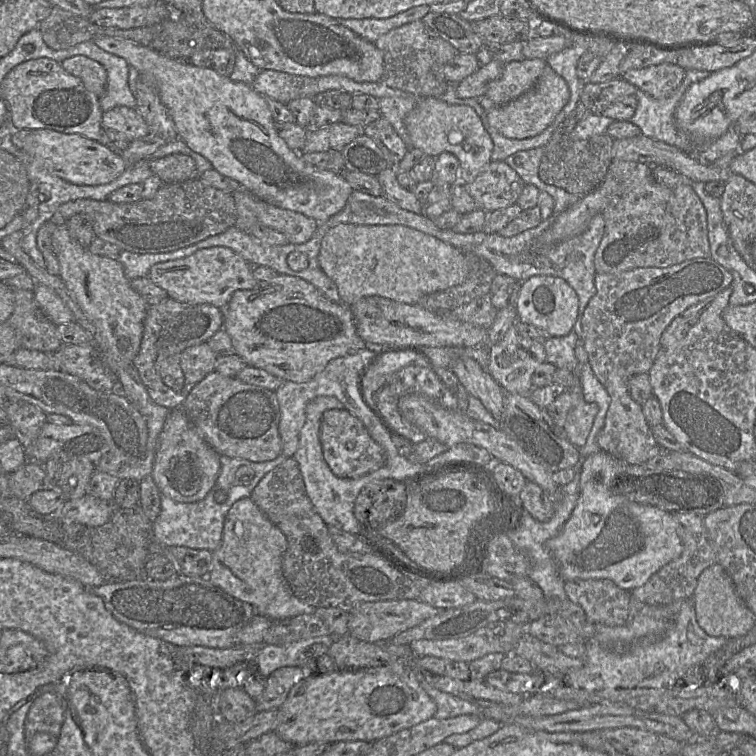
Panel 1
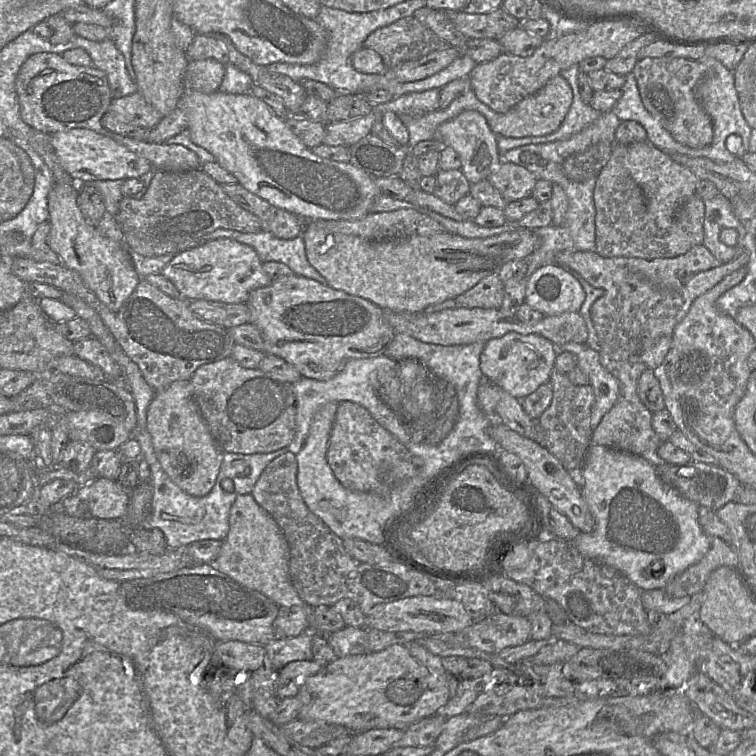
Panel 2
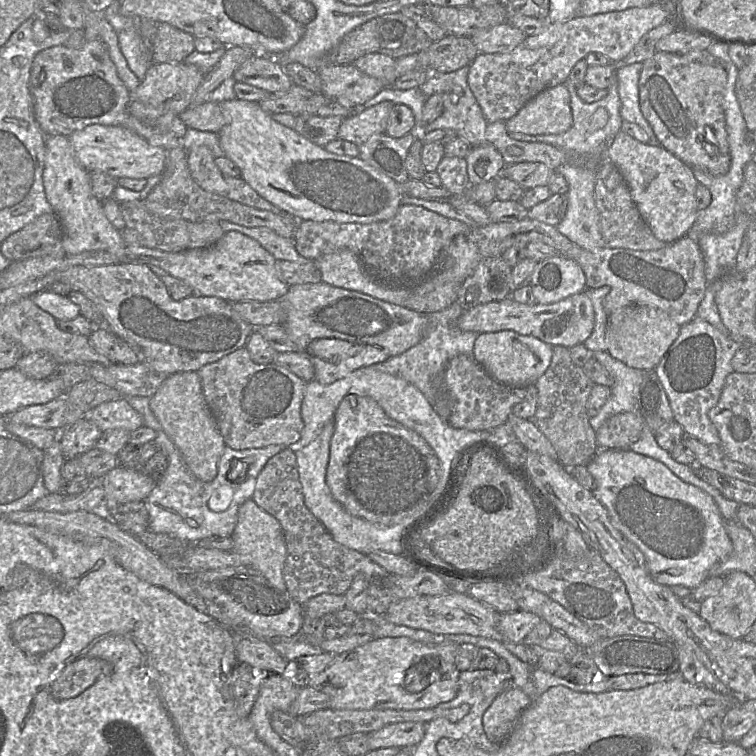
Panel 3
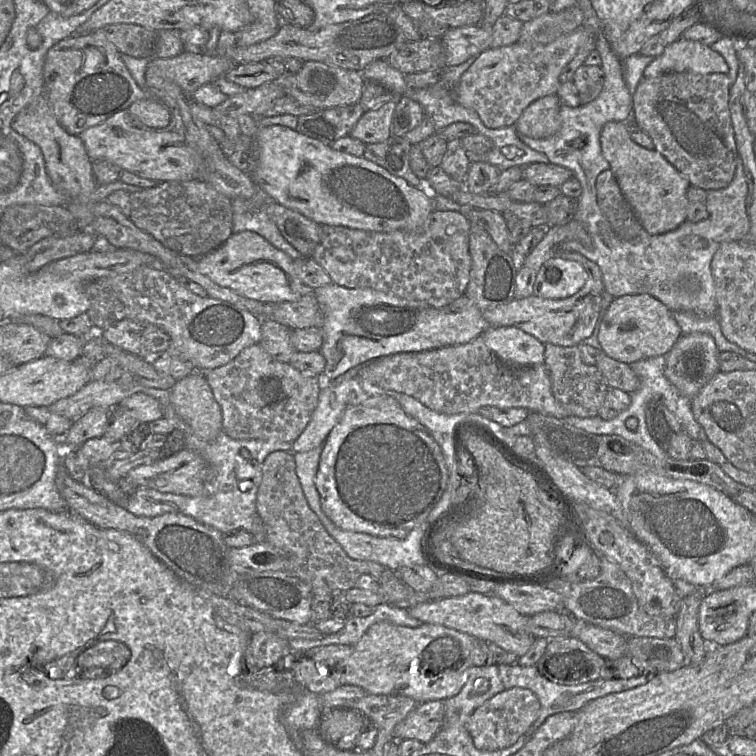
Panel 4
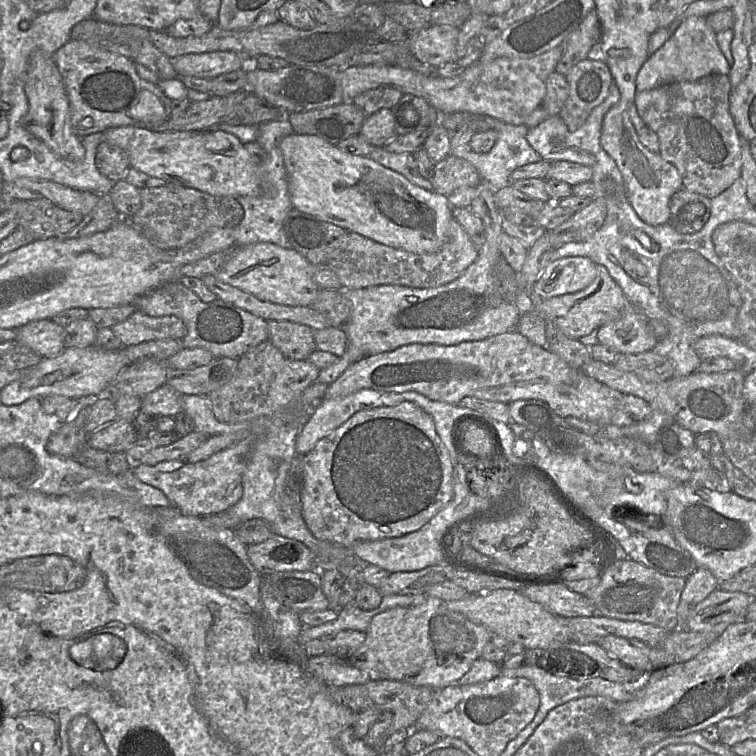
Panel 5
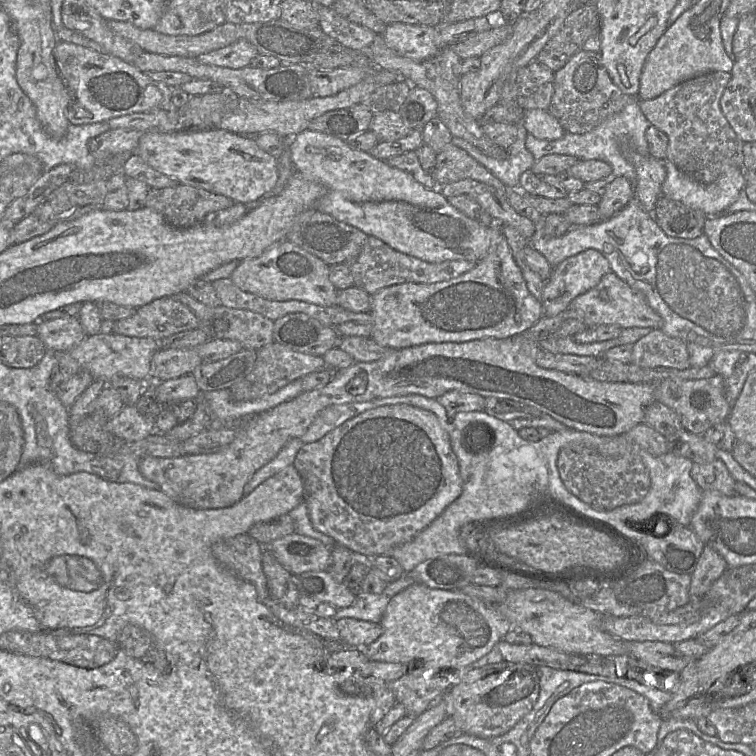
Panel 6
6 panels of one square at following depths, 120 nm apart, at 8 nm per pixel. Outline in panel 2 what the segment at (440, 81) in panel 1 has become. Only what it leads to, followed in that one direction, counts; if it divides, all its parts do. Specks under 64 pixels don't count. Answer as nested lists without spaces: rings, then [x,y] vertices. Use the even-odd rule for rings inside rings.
[[[409,16],[370,33],[363,47],[377,52],[389,69],[451,46],[419,20]]]

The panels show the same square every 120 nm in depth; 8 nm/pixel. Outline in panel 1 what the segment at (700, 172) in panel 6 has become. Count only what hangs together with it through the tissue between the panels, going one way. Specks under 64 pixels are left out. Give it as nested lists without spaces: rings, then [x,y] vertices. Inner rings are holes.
[[[662,63],[628,70],[621,75],[621,78],[653,98],[664,99],[677,90],[685,74],[686,70],[678,64]]]

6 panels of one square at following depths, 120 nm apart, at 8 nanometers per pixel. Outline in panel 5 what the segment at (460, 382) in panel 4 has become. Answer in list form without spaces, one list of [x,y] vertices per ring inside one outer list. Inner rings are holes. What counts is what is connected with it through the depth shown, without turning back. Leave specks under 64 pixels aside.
[[[511,330],[478,341],[467,341],[457,345],[409,344],[390,352],[373,354],[351,364],[334,382],[328,384],[325,399],[342,399],[362,389],[378,392],[418,392],[435,401],[457,405],[466,397],[509,404],[516,400],[542,400],[560,417],[574,417],[598,424],[601,427],[611,422],[612,414],[623,394],[613,390],[582,370],[570,367],[562,358],[530,342],[517,330]]]

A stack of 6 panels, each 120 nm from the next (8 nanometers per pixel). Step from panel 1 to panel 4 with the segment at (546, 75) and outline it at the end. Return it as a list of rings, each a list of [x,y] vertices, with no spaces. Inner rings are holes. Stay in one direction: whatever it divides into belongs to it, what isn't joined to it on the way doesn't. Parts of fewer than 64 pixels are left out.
[[[556,94],[539,98],[524,109],[514,127],[519,134],[533,139],[545,139],[561,128],[561,102]]]

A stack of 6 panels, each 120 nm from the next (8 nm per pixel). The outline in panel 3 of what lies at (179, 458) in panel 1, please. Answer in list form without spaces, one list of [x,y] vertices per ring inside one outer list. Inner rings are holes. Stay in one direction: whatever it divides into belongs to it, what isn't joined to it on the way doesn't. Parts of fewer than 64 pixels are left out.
[[[197,371],[179,372],[168,376],[149,398],[149,404],[162,430],[177,447],[194,476],[202,482],[214,480],[226,445],[205,400]]]

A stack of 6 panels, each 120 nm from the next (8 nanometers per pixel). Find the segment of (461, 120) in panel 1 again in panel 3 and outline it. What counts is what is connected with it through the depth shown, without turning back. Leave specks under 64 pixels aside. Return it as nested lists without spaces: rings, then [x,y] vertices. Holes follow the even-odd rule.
[[[490,143],[471,147],[466,161],[471,186],[497,178],[503,173],[506,166],[502,154]]]

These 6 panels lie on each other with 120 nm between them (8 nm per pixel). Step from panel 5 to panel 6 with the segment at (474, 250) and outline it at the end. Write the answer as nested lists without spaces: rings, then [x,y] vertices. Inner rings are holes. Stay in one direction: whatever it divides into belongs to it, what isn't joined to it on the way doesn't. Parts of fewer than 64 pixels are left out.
[[[368,236],[359,255],[348,263],[354,286],[373,295],[379,290],[402,283],[432,284],[456,278],[471,270],[477,262],[467,260],[447,260],[440,263],[429,263],[401,253],[380,239]]]

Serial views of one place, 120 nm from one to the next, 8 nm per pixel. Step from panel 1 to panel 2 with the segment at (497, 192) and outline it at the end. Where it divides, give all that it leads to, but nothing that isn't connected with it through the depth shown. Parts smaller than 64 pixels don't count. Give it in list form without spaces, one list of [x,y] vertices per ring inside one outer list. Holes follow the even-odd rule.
[[[502,161],[487,180],[510,203],[531,196],[538,179],[524,167]]]

